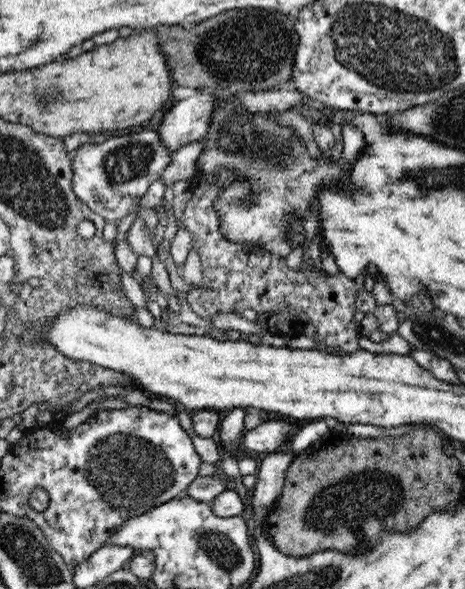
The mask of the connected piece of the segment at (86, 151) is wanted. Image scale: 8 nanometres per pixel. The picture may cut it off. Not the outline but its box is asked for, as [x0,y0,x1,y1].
[71,130,172,226]

